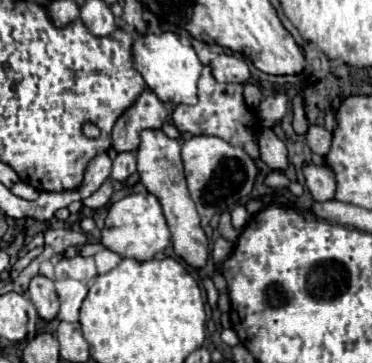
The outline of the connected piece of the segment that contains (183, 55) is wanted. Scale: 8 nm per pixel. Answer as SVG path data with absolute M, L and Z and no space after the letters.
M166 31L160 35L136 35L132 45L134 67L144 77L148 89L152 89L160 101L180 105L180 103L196 103L196 83L202 73L202 63L194 51L194 47L182 45L180 37L174 31Z

